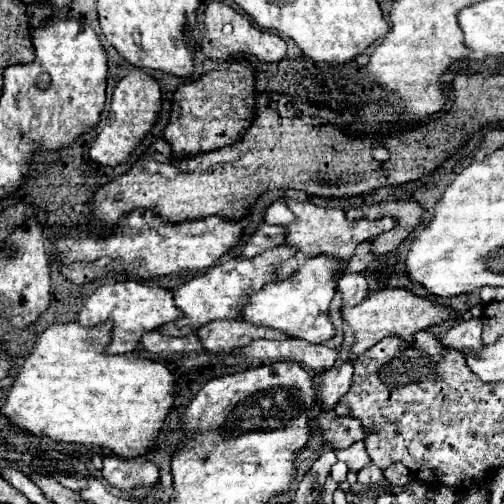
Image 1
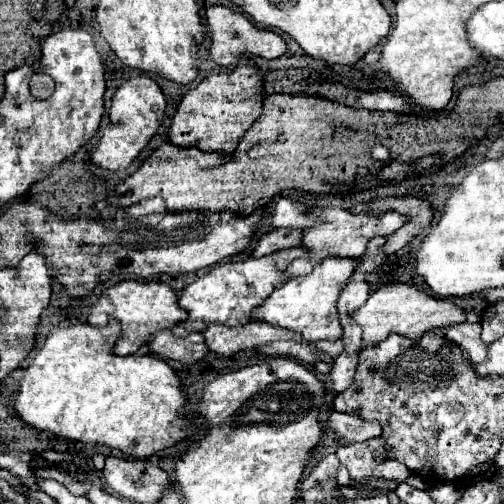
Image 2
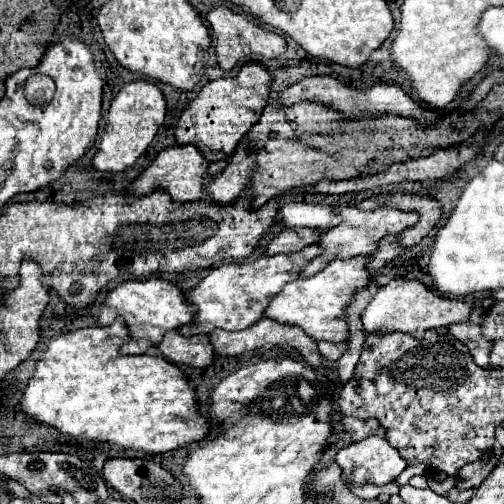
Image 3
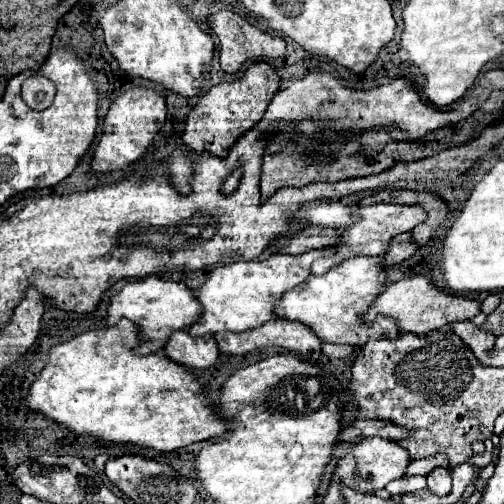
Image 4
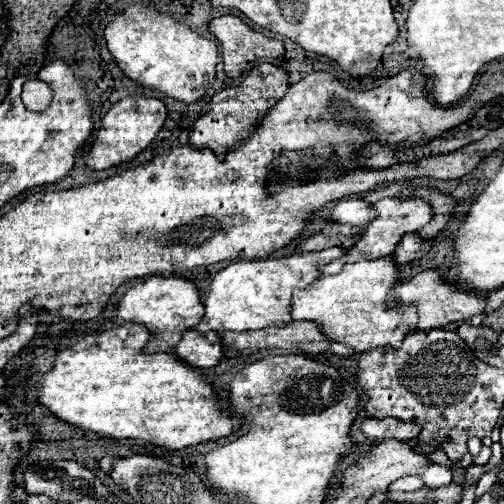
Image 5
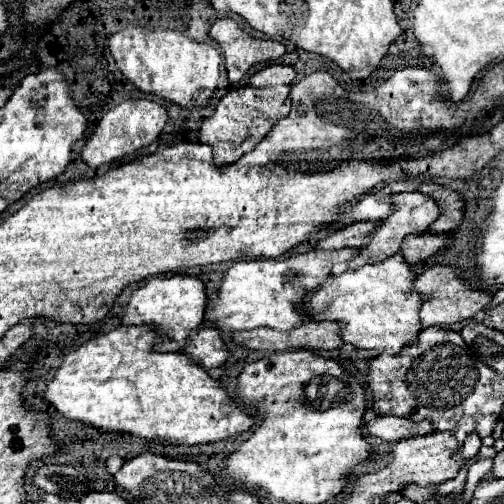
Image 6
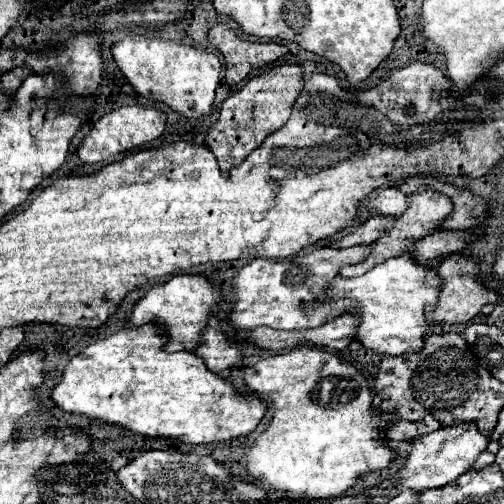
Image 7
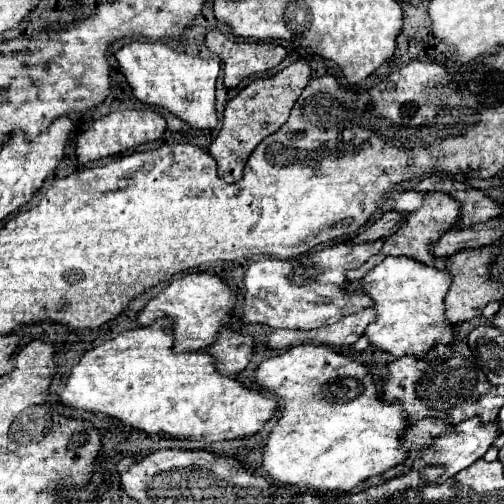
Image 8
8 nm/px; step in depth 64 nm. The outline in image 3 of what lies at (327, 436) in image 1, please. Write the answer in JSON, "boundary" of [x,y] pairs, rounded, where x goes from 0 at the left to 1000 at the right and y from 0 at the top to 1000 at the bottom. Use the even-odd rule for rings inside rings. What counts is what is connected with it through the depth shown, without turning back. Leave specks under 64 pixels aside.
{"boundary":[[[679,825],[675,833],[675,845],[683,857],[698,857],[698,873],[702,877],[714,877],[738,861],[754,861],[758,849],[754,849],[754,837],[746,833],[714,833],[714,829],[698,829],[698,825]]]}

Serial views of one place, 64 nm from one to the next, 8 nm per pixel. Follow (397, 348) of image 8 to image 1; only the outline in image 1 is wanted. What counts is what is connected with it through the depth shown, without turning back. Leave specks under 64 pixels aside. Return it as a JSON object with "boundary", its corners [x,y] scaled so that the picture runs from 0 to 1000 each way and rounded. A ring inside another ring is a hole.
{"boundary":[[[651,508],[611,512],[591,540],[567,556],[544,556],[524,563],[520,575],[496,587],[496,599],[480,611],[480,631],[512,647],[536,647],[563,659],[575,671],[595,671],[615,683],[639,683],[663,667],[663,647],[651,631],[651,607],[667,579],[663,520]]]}

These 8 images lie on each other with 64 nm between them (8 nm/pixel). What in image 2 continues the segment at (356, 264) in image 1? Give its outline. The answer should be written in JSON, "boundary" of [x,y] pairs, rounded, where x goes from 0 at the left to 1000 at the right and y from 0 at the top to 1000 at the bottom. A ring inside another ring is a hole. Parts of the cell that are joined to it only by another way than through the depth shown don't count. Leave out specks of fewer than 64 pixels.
{"boundary":[[[738,472],[730,480],[730,492],[726,500],[714,508],[714,524],[706,528],[702,536],[702,552],[718,552],[718,544],[726,540],[738,540],[750,524],[758,524],[758,516],[766,512],[758,500],[754,500],[754,488],[762,484],[762,472]]]}

